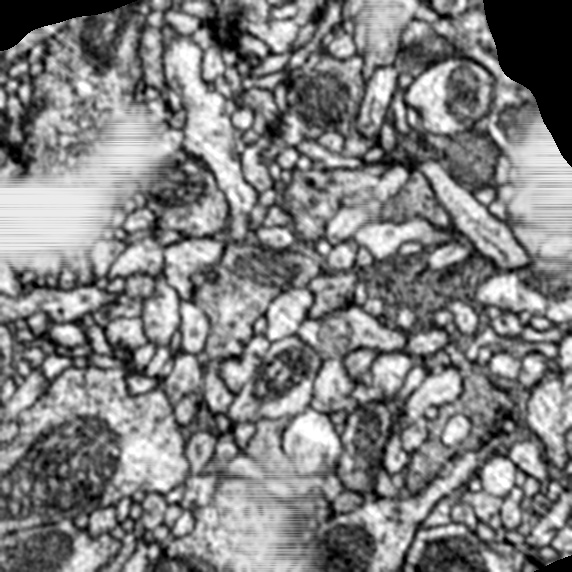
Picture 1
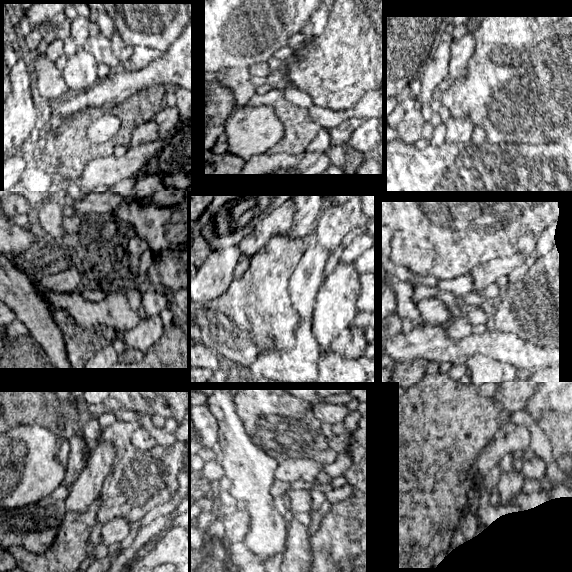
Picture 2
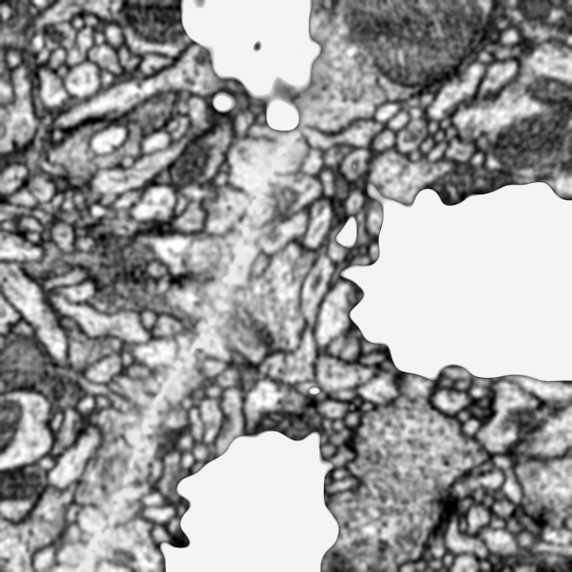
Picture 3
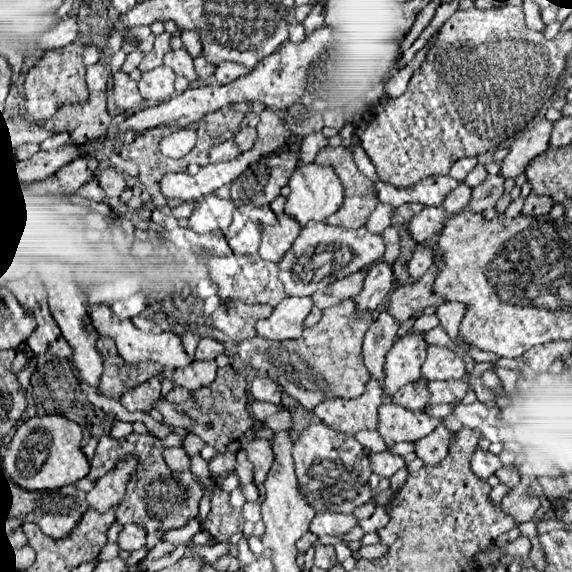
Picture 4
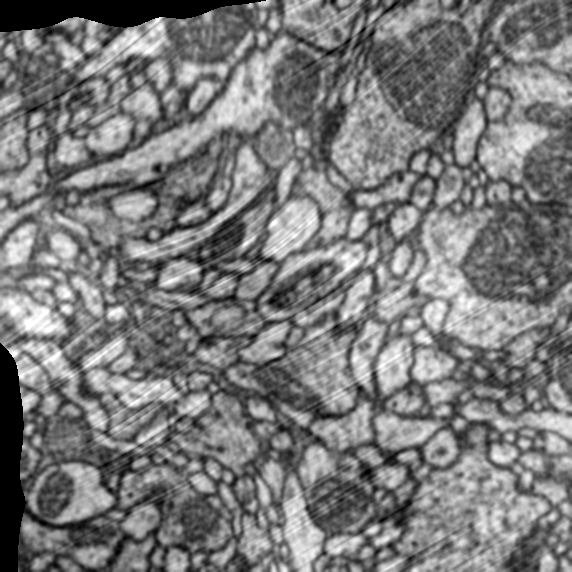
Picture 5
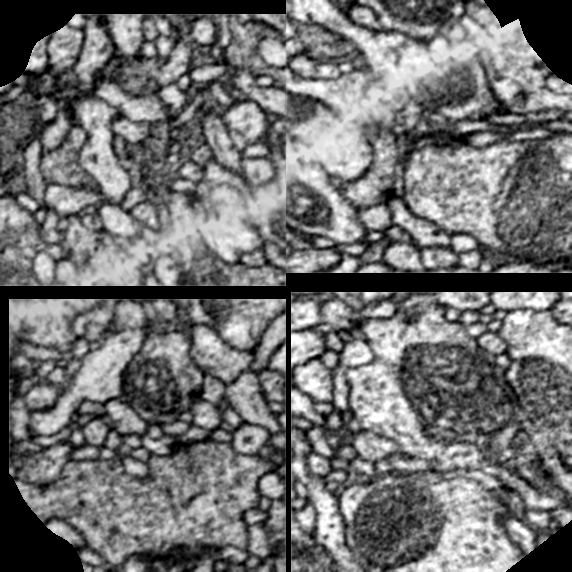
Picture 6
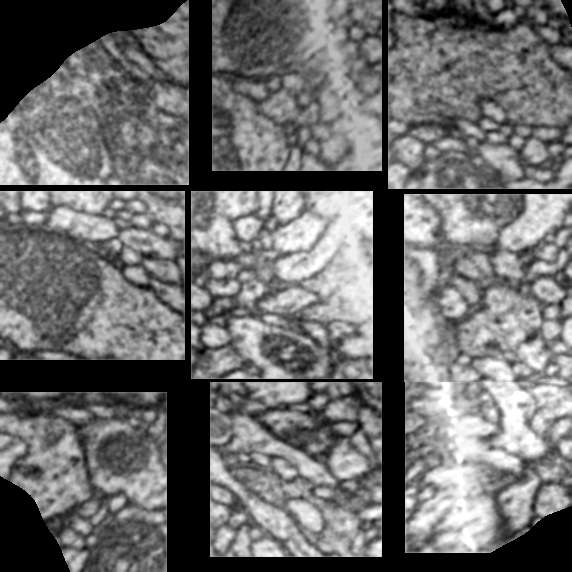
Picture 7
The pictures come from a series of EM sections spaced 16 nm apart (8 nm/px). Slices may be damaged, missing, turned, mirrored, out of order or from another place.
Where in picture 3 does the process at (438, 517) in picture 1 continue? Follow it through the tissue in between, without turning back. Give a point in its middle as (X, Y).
(151, 64)

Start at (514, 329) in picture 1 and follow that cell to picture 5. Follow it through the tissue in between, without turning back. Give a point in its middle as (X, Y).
(64, 292)

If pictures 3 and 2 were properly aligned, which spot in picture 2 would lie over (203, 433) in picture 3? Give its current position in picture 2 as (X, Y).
(203, 436)

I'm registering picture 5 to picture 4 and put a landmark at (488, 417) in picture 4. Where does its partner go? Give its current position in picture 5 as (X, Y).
(492, 409)

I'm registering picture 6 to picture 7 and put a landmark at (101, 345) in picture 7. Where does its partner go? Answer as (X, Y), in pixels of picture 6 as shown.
(491, 156)

